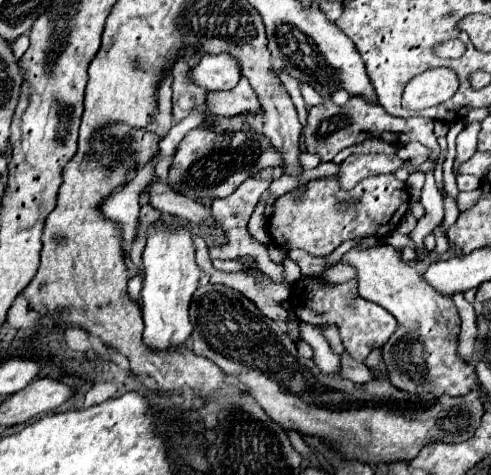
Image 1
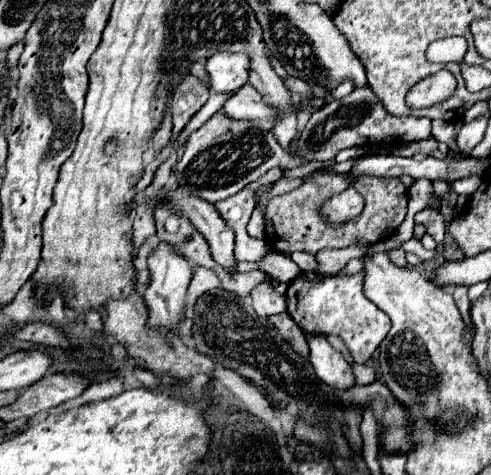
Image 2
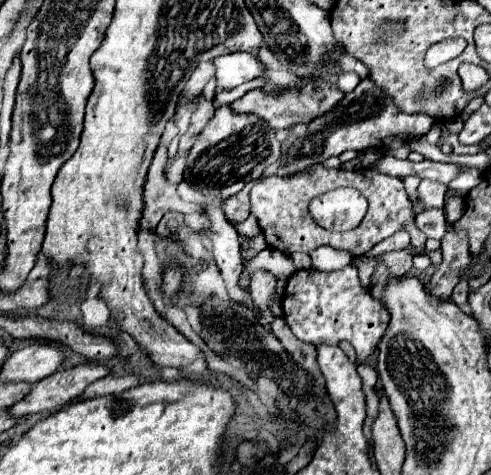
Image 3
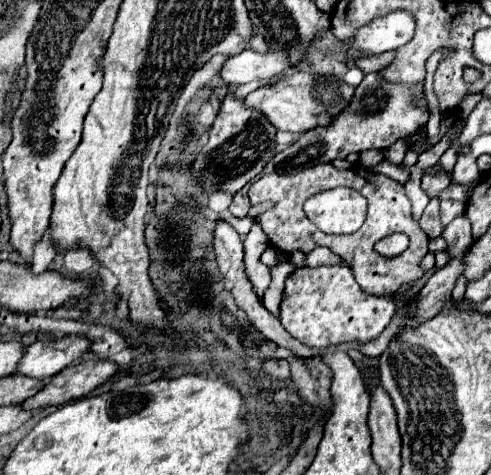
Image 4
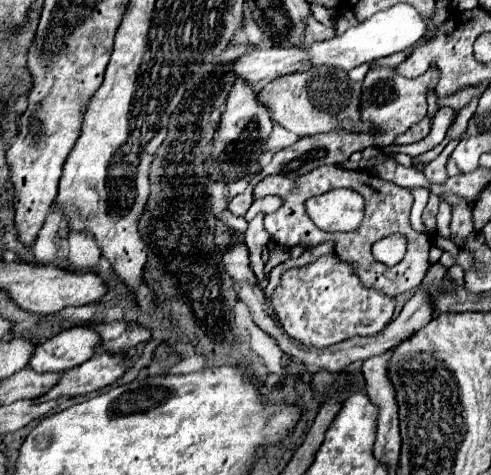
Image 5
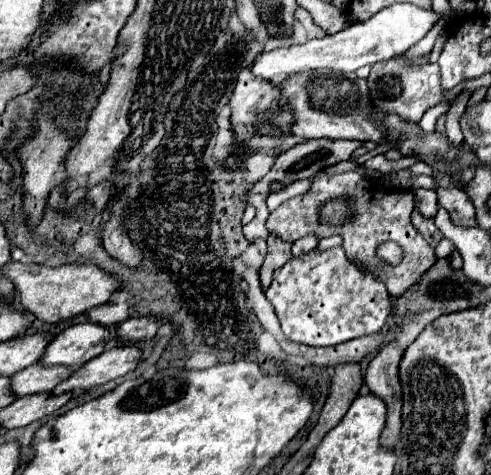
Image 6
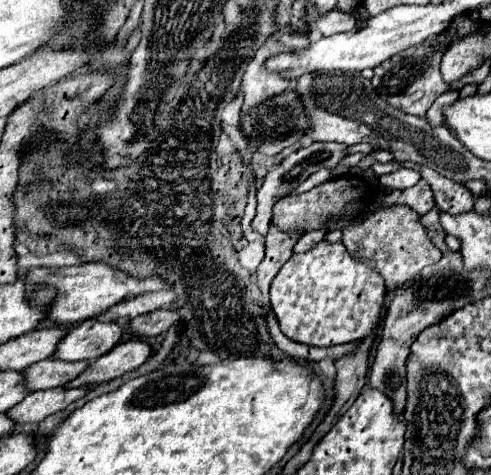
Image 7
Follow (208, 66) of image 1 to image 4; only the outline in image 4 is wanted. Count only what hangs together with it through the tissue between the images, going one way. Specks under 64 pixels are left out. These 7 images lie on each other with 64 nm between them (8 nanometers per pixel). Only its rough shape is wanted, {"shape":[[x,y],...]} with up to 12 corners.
{"shape":[[244,50],[226,58],[228,86],[260,80],[290,66],[282,52]]}

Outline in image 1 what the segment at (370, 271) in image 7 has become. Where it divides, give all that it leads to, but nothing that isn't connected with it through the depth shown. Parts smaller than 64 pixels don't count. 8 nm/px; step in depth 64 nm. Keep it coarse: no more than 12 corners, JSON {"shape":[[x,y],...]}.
{"shape":[[298,280],[290,306],[302,322],[338,326],[364,362],[396,332],[386,308],[338,286]]}

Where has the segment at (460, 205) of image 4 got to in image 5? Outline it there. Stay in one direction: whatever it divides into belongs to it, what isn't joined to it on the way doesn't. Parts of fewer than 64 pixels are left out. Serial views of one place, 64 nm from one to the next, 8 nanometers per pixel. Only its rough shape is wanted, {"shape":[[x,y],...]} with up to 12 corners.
{"shape":[[440,202],[438,234],[450,238],[452,206]]}

